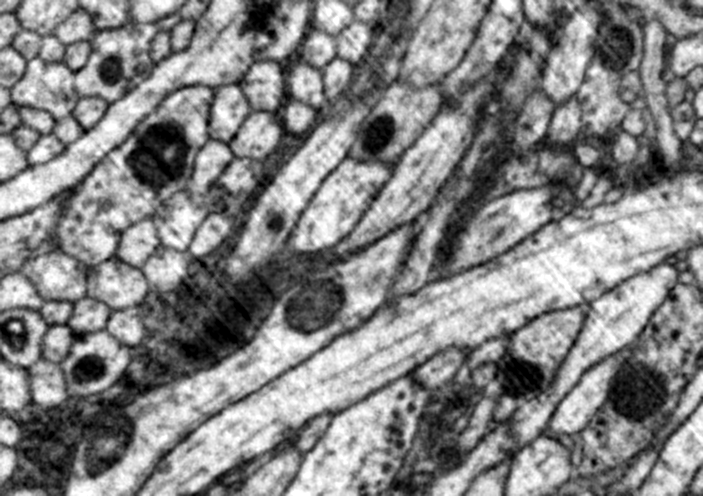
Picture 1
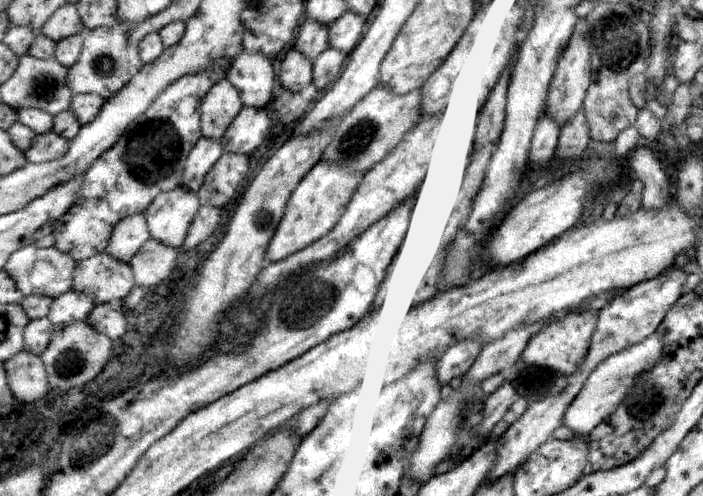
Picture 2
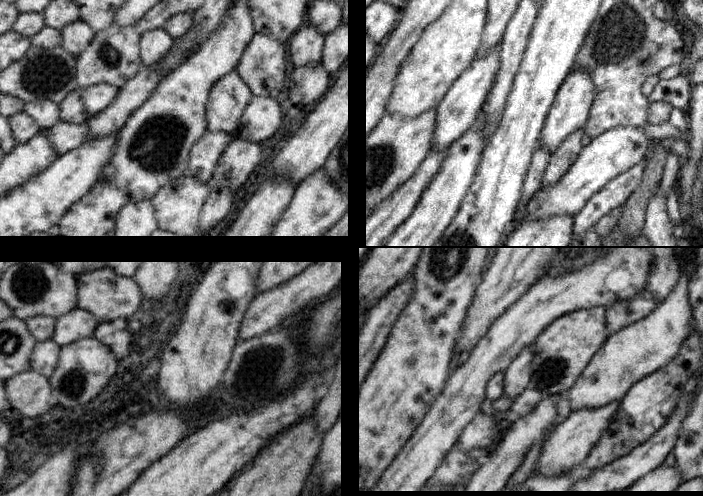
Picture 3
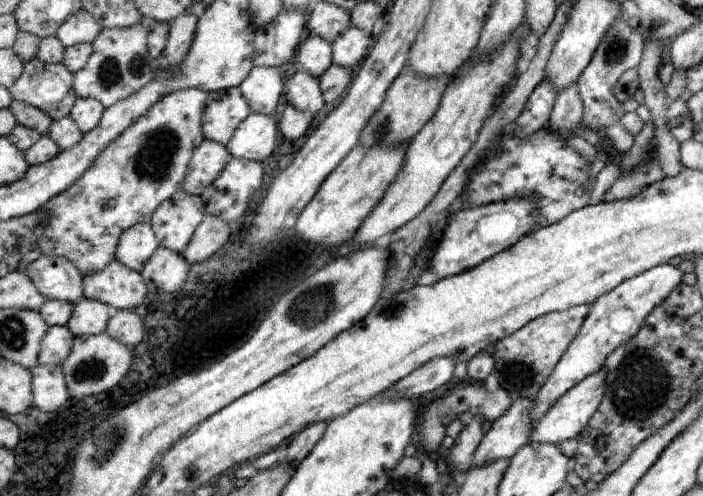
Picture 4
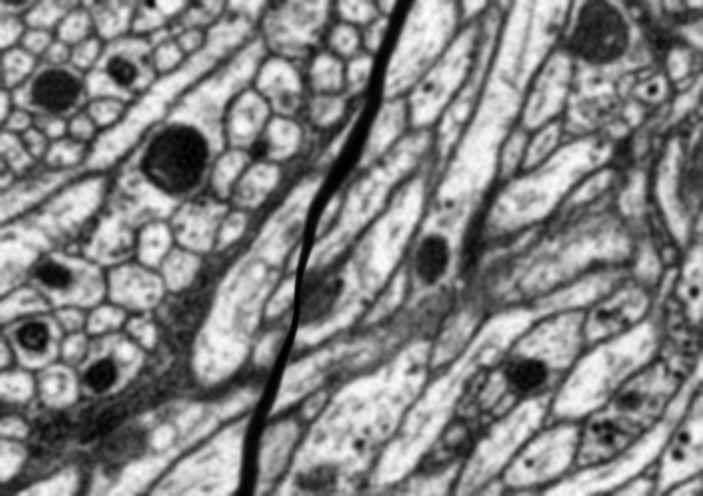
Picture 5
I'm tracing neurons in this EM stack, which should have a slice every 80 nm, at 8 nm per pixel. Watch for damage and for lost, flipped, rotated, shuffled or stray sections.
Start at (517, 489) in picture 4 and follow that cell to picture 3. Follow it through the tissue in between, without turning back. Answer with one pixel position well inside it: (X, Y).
(572, 441)

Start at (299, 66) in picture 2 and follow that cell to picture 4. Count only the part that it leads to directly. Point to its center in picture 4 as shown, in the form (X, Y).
(304, 92)

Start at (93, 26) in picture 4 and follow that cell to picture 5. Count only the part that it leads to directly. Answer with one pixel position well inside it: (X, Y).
(80, 27)

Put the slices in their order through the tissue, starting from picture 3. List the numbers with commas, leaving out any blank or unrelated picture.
3, 5, 2, 1, 4

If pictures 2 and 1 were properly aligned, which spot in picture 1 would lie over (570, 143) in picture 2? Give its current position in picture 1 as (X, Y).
(557, 139)

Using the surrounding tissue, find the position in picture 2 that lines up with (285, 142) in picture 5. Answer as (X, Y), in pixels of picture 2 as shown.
(254, 131)

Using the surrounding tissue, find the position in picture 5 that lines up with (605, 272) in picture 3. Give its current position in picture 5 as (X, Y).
(590, 275)

